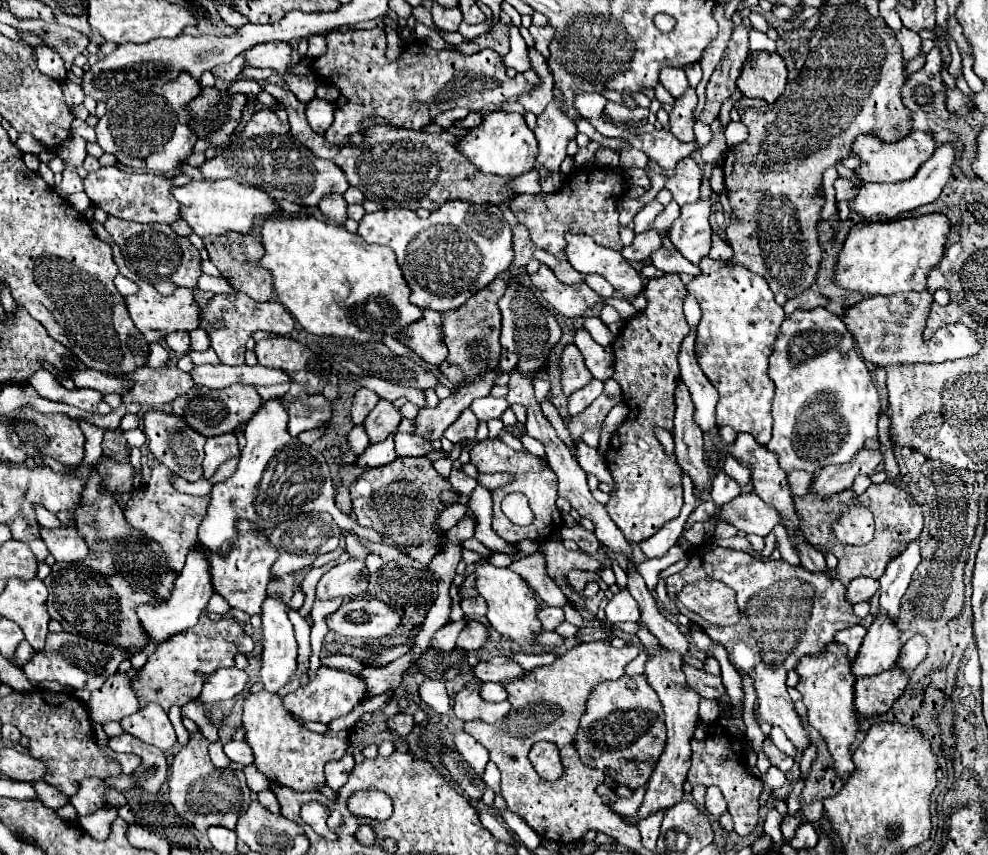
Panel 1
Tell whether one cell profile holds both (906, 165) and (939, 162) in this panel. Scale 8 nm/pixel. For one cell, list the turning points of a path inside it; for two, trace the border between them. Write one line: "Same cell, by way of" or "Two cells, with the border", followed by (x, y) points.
Two cells, with the border (862, 184), (899, 183), (910, 180), (916, 176), (918, 169), (932, 157), (935, 149)

